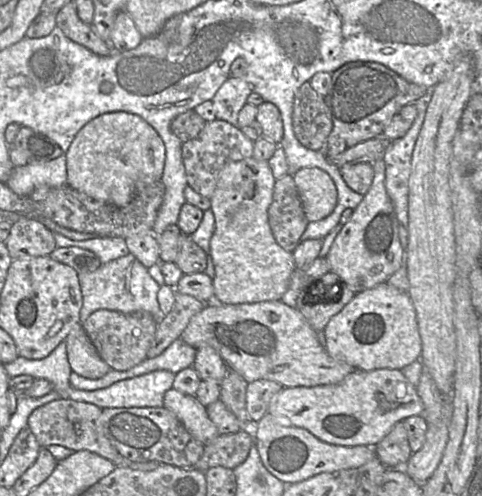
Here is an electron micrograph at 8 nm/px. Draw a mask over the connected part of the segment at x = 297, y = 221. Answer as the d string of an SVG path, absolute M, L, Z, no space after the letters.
M293 175L275 180L268 221L278 245L292 253L309 223Z

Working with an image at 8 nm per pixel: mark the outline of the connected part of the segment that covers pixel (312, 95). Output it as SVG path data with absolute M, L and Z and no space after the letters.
M310 82L302 84L295 94L292 123L295 136L304 147L310 150L324 151L333 123L324 97L312 88Z

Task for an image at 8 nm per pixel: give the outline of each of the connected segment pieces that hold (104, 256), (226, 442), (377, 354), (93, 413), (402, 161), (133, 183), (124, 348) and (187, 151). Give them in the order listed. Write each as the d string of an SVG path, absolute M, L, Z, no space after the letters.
M53 232L57 247L79 247L95 253L100 261L107 263L129 253L126 240L121 237L97 237L88 240L72 240Z
M251 429L219 435L205 445L202 457L193 468L189 469L197 469L203 473L216 466L234 469L247 459L254 444L254 433Z
M387 282L356 293L327 323L326 350L354 370L399 369L420 359L422 343L411 298Z
M58 399L36 408L28 418L27 427L42 448L60 445L73 451L87 450L108 459L116 467L141 471L155 470L161 464L157 461L135 462L123 457L105 436L101 414L102 409L94 404L71 399Z
M430 91L414 103L417 116L411 127L399 139L389 141L382 155L385 165L385 188L398 222L398 236L406 250L408 243L408 180L412 152L422 128Z
M116 111L84 125L67 152L67 185L90 198L118 207L128 205L141 183L161 180L165 146L155 131L136 114Z
M100 309L93 312L82 326L100 357L113 370L126 371L147 359L158 323L147 311L122 313Z
M218 119L206 122L196 138L182 144L182 159L188 185L201 196L210 199L221 169L228 162L252 157L253 146L254 142L246 137L239 127Z

